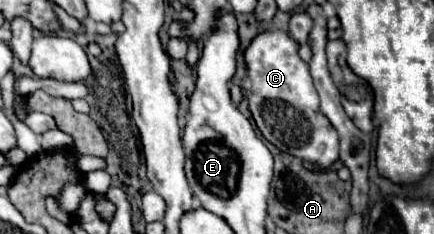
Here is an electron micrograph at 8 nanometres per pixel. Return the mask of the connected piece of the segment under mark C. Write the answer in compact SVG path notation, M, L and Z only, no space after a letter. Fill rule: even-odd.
M280 29L264 31L264 33L258 33L250 41L250 45L244 51L244 61L246 61L248 77L252 83L250 93L248 93L248 107L262 137L270 143L276 143L280 151L314 161L320 167L332 165L338 159L338 135L336 135L336 129L330 125L328 117L320 111L320 99L312 85L310 67L298 57L298 43L286 31L280 31Z

